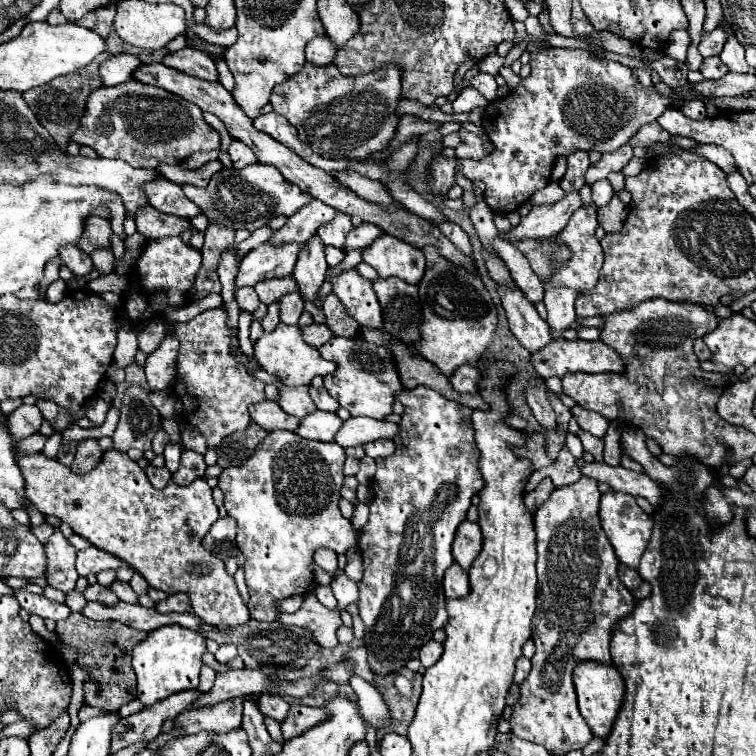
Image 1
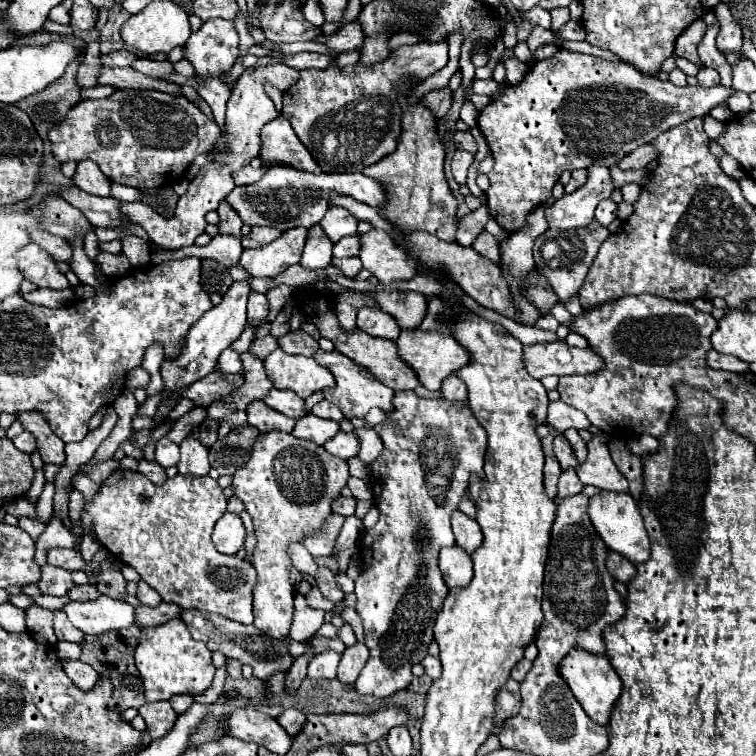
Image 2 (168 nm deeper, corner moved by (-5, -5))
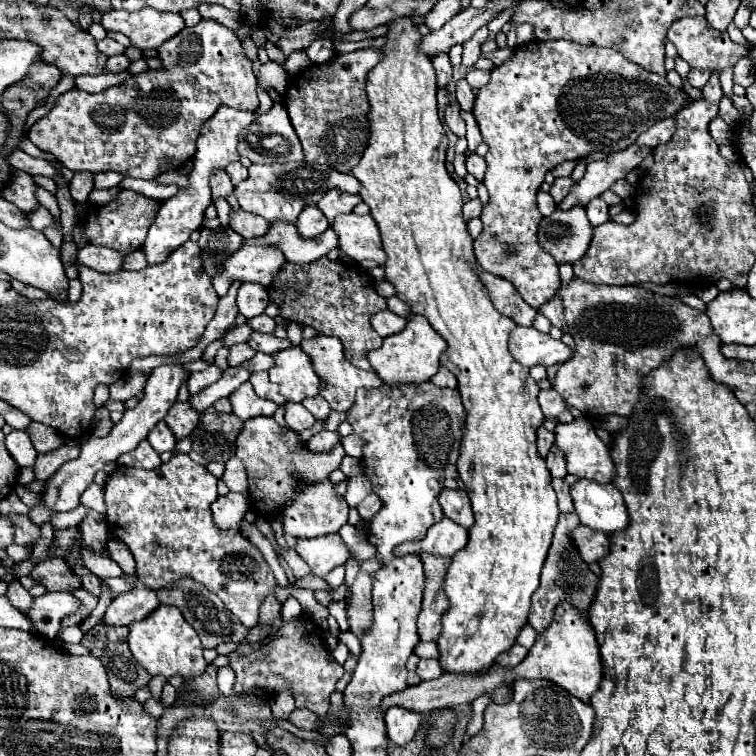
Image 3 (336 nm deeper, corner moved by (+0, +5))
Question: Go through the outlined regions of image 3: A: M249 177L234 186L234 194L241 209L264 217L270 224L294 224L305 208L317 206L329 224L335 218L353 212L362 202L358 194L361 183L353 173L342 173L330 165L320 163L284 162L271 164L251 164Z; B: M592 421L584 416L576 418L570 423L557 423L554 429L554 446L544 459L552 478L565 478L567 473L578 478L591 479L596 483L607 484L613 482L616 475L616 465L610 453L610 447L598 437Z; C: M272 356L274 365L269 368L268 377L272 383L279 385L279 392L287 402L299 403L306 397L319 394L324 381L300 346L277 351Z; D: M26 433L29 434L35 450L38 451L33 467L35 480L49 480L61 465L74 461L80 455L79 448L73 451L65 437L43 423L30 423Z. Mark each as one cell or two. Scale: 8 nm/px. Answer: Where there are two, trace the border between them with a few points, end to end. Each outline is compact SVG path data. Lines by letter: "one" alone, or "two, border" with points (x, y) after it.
A: two, border (357, 194), (331, 188), (316, 203), (317, 205)
B: two, border (554, 446), (563, 454), (566, 462), (565, 467), (568, 472)
C: one
D: two, border (65, 441), (62, 445), (48, 452), (38, 453)

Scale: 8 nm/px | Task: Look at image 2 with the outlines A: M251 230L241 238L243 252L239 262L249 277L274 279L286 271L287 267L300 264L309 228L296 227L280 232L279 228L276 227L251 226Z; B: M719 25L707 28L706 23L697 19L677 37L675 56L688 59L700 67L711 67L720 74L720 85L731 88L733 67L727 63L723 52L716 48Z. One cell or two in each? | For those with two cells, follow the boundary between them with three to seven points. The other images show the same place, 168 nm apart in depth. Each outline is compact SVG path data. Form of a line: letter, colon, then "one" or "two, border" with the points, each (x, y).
A: two, border (282, 234), (267, 244), (243, 249)
B: two, border (707, 28), (696, 48), (703, 65)

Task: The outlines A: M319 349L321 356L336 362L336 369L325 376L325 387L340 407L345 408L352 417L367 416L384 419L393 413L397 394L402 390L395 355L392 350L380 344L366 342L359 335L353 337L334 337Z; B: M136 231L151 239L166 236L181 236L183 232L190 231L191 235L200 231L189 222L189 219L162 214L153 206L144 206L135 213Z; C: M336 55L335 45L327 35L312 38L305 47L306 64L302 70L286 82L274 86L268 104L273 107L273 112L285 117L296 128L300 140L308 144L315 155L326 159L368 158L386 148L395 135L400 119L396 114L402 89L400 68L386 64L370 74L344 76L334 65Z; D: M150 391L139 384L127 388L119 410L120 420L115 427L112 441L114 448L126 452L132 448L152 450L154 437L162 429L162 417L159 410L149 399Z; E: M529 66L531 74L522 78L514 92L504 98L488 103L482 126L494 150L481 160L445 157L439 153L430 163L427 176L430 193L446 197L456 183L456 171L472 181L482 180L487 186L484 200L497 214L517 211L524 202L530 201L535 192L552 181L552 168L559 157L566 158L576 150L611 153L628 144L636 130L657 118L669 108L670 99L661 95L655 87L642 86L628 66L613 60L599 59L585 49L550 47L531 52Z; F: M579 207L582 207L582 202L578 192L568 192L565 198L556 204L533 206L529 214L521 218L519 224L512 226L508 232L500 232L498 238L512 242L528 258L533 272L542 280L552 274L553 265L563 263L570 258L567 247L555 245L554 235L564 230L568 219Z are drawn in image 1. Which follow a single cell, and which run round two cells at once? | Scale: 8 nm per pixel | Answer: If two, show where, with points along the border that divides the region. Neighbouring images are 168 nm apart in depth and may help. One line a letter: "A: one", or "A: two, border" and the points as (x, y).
A: one
B: one
C: two, border (306, 62), (309, 61), (317, 66), (333, 63)
D: one
E: one
F: two, border (553, 237), (515, 240), (512, 243)

